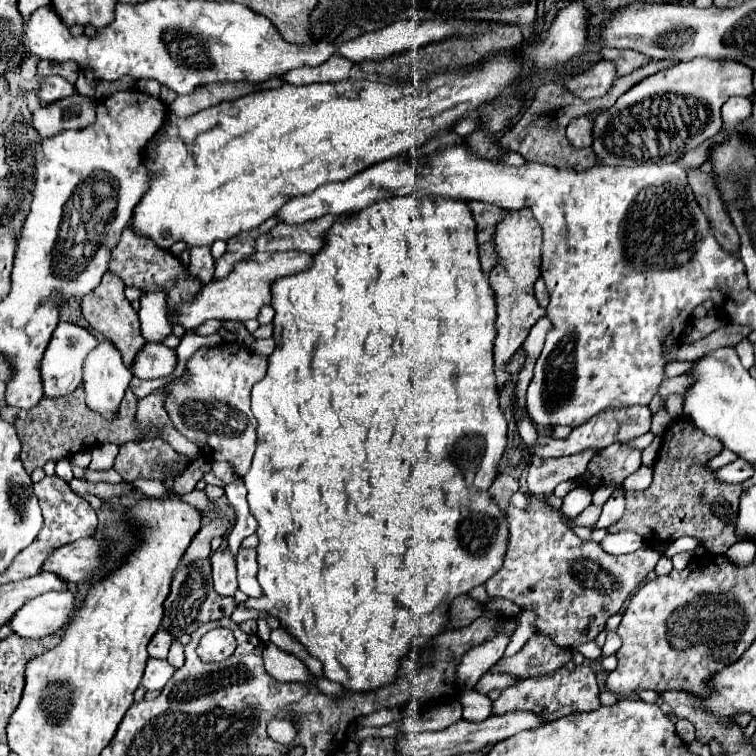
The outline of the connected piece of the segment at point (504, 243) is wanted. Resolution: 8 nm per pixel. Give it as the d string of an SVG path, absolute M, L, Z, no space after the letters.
M530 209L510 211L494 233L496 251L500 263L490 271L490 287L496 297L496 343L494 343L494 361L496 361L496 383L498 389L508 381L508 375L502 373L502 365L514 355L514 351L526 341L530 327L546 315L534 299L534 281L540 275L540 247L542 247L542 229L536 223Z

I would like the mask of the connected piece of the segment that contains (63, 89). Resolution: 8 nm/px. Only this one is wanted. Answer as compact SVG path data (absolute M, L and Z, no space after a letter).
M52 75L52 77L46 77L40 85L40 99L42 103L52 103L52 101L58 101L62 97L68 97L72 95L76 89L72 83L68 83L66 79L58 77L58 75Z

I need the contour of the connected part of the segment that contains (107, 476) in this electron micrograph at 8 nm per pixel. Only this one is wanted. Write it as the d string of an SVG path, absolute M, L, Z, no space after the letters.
M113 468L106 469L106 471L92 471L92 469L88 469L86 471L86 481L92 481L92 483L120 483L123 481L122 477L114 471Z

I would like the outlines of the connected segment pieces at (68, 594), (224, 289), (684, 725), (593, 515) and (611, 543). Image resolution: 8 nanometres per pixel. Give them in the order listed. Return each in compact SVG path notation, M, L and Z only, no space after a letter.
M50 591L30 599L8 621L12 631L20 637L42 639L62 631L76 613L76 595L72 591Z
M274 251L274 253L254 253L240 261L234 271L224 279L214 279L206 285L202 285L200 293L192 303L182 303L174 311L180 315L180 325L186 329L194 329L202 325L208 319L218 321L246 321L246 319L258 319L258 313L264 305L272 305L272 283L278 277L294 275L304 271L314 263L314 253L304 255L302 251Z
M686 719L676 721L676 733L680 735L680 739L682 739L684 743L694 741L694 727L692 727L692 723L686 721Z
M588 505L578 517L574 517L574 523L580 525L580 527L592 527L600 517L600 507L594 507L594 505Z
M620 531L620 533L614 533L614 535L608 535L600 547L606 551L606 553L612 553L612 555L622 555L622 553L632 553L640 547L644 547L644 539L640 539L640 535L636 535L634 531Z

